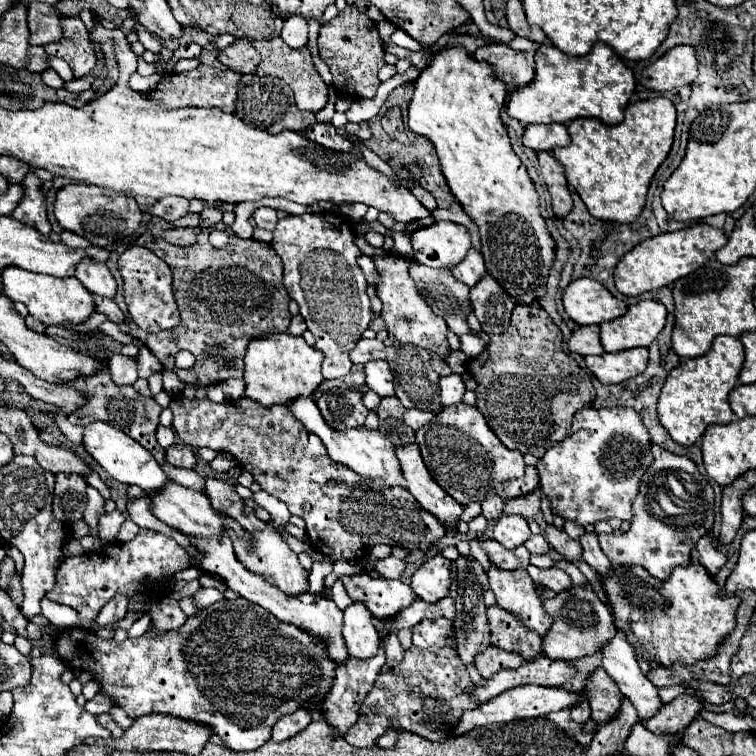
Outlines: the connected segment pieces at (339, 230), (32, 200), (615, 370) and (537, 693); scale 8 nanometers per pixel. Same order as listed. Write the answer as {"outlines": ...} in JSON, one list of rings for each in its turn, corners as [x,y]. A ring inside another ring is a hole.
{"outlines":[[[[321,212],[321,214],[303,214],[303,216],[289,216],[285,220],[279,220],[277,228],[273,230],[273,250],[281,256],[285,272],[283,272],[283,284],[289,292],[289,296],[299,304],[301,316],[307,322],[307,328],[315,336],[315,348],[325,354],[323,360],[323,378],[341,378],[351,372],[351,360],[349,350],[357,344],[363,330],[369,326],[375,312],[371,310],[371,300],[367,296],[367,280],[357,264],[357,258],[361,256],[361,250],[355,244],[355,230],[341,214]]],[[[27,174],[21,184],[25,186],[25,198],[13,210],[11,216],[15,220],[27,224],[27,226],[33,226],[43,236],[49,236],[51,234],[51,226],[49,226],[49,220],[47,220],[45,196],[41,194],[41,182],[39,182],[39,178],[35,174]]],[[[631,348],[613,354],[601,356],[585,356],[585,364],[589,372],[603,384],[617,384],[641,374],[647,366],[647,348]]],[[[521,686],[521,688],[509,688],[501,692],[501,696],[495,696],[493,700],[487,700],[479,704],[477,708],[463,712],[461,720],[453,726],[453,736],[465,734],[477,726],[487,726],[487,724],[501,724],[501,722],[511,722],[511,720],[523,720],[523,718],[537,718],[545,716],[549,712],[557,712],[561,708],[573,706],[577,700],[575,694],[565,692],[561,688],[545,688],[545,686]]]]}

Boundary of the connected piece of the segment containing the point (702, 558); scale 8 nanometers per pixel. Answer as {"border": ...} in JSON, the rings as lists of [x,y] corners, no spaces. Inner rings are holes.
{"border":[[[705,536],[705,538],[701,538],[701,540],[697,542],[693,560],[701,562],[701,564],[707,568],[707,572],[709,572],[711,576],[713,576],[713,574],[717,574],[717,570],[727,562],[725,554],[721,554],[719,550],[715,550],[715,548],[713,548],[713,544],[711,544],[711,538],[709,538],[709,536]]]}

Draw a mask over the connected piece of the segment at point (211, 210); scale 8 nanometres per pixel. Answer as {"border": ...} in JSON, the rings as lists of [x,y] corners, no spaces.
{"border":[[[205,206],[205,210],[201,212],[201,218],[203,218],[203,226],[217,224],[223,220],[223,210],[215,208],[215,206]]]}

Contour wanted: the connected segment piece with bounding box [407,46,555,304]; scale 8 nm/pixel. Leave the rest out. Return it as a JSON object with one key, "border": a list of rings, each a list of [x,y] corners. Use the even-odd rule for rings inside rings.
{"border":[[[461,46],[443,48],[433,54],[431,62],[423,68],[415,80],[415,92],[409,104],[409,128],[429,138],[437,150],[441,170],[453,192],[463,204],[463,210],[475,220],[481,232],[481,254],[485,258],[487,272],[517,300],[517,304],[531,304],[545,294],[549,268],[553,262],[553,238],[547,232],[545,220],[539,214],[539,196],[533,182],[521,164],[519,156],[509,144],[507,130],[501,122],[501,108],[505,104],[507,86],[489,68],[489,64],[475,62]]]}

